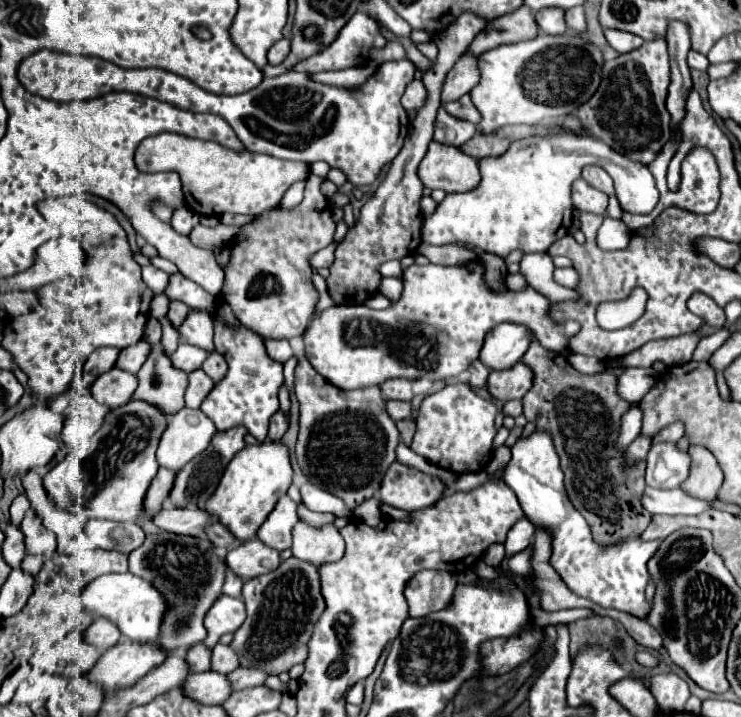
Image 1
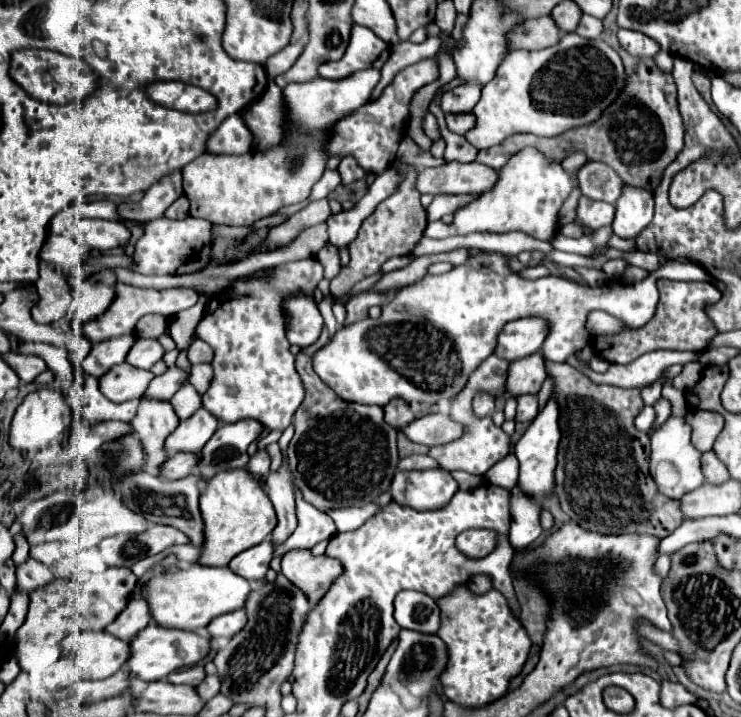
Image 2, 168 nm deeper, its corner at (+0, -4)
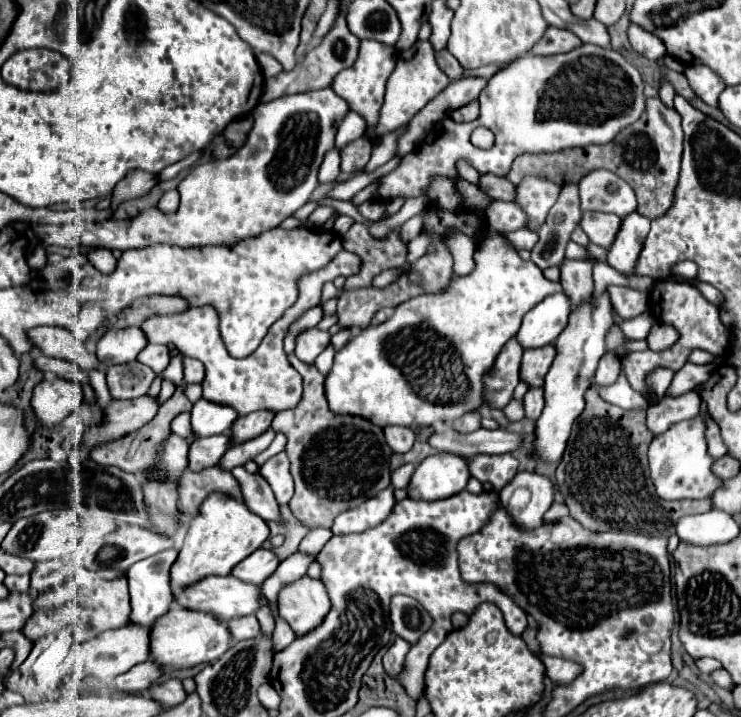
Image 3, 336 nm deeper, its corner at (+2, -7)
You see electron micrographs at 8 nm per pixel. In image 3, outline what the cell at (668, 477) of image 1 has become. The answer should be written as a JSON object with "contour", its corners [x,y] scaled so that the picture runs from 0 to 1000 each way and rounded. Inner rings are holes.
{"contour":[[[938,582],[938,584],[911,590],[897,604],[881,609],[881,615],[876,621],[876,651],[879,651],[881,676],[892,696],[897,696],[897,699],[951,696],[973,676],[973,668],[968,668],[960,660],[962,640],[954,632],[954,618],[951,618],[949,601],[951,601],[949,584]]]}

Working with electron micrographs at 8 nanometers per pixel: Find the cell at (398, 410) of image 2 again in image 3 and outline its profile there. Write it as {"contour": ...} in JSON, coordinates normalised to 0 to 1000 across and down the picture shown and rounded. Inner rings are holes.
{"contour":[[[525,593],[520,601],[520,609],[522,609],[522,618],[528,621],[528,626],[533,632],[547,632],[555,626],[557,615],[560,615],[560,604],[549,596],[541,596],[541,593]]]}

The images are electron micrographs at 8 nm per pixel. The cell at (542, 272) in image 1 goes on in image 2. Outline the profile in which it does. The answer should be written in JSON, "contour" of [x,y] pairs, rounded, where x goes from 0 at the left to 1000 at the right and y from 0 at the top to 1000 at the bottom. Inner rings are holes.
{"contour":[[[800,432],[800,438],[795,438],[792,444],[792,460],[798,463],[798,469],[827,469],[843,460],[843,449],[838,449],[835,444],[827,444],[819,435]]]}

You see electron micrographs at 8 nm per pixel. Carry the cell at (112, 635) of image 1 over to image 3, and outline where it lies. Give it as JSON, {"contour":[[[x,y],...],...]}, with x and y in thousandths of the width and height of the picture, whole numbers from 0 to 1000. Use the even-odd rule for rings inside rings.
{"contour":[[[225,766],[217,768],[212,774],[204,774],[182,788],[177,788],[177,794],[171,796],[171,808],[174,808],[174,827],[177,827],[177,861],[174,869],[182,866],[185,872],[198,872],[204,874],[206,866],[217,858],[223,858],[231,847],[231,835],[233,835],[233,824],[231,824],[231,805],[228,805],[228,794],[233,788],[233,782],[239,780],[239,766]]]}

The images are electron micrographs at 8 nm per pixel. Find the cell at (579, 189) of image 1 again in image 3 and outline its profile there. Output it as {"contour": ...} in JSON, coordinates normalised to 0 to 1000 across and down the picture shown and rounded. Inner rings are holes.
{"contour":[[[787,297],[781,314],[792,325],[798,339],[811,344],[825,344],[830,325],[838,314],[838,303],[830,303],[825,297]]]}

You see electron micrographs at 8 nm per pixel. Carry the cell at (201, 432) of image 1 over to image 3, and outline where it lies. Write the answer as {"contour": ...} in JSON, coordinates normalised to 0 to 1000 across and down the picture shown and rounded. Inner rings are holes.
{"contour":[[[271,556],[258,570],[258,612],[263,615],[269,609],[304,604],[317,584],[320,576],[314,570],[306,570],[301,565],[287,565]]]}

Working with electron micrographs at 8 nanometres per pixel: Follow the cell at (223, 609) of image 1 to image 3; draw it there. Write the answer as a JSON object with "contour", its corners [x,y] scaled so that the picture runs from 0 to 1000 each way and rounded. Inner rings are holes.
{"contour":[[[333,858],[333,861],[317,861],[306,869],[306,874],[312,877],[312,888],[317,894],[328,894],[328,891],[339,891],[350,883],[350,869],[344,863],[344,858]]]}

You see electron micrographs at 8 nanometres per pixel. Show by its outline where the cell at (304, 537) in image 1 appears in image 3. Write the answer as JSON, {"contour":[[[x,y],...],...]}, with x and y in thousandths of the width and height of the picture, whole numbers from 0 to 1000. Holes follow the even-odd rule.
{"contour":[[[409,802],[377,824],[377,858],[393,872],[398,886],[425,877],[444,855],[444,833],[433,808]]]}

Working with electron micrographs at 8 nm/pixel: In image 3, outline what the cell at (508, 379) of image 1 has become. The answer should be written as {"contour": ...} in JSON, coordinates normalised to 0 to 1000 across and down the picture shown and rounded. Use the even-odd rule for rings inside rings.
{"contour":[[[746,478],[727,487],[709,487],[703,503],[703,531],[714,540],[733,540],[733,529],[749,501],[749,492]]]}

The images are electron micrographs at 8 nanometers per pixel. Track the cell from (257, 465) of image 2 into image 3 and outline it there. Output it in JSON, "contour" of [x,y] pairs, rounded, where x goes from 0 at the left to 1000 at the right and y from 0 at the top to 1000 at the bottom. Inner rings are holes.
{"contour":[[[328,649],[312,654],[312,660],[323,671],[331,704],[341,715],[347,715],[350,721],[355,721],[358,727],[377,724],[374,699],[368,693],[368,685],[366,685],[363,674],[358,671],[358,665],[352,660],[336,660]]]}

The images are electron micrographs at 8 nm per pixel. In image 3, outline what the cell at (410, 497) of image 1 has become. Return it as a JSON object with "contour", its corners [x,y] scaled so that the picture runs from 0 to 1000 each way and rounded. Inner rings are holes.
{"contour":[[[590,632],[563,649],[555,674],[549,676],[549,693],[560,699],[592,699],[628,682],[633,668],[630,643],[619,635]]]}

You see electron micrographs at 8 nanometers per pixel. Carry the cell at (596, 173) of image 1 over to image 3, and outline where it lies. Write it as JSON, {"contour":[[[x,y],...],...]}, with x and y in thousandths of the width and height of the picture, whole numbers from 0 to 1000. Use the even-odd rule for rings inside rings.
{"contour":[[[800,236],[784,247],[781,275],[787,294],[830,297],[838,305],[860,291],[854,264],[846,258],[846,252],[819,236]]]}

